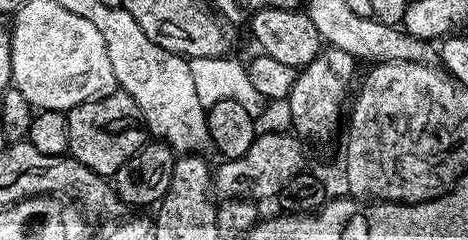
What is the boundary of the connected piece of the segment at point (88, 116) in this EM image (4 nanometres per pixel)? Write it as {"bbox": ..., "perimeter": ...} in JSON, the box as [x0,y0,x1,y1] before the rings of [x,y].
{"bbox":[66,90,149,178],"perimeter":[[[121,90],[78,104],[66,113],[66,118],[70,155],[104,178],[114,177],[115,171],[125,166],[125,162],[129,162],[129,158],[133,158],[133,154],[137,154],[149,140],[141,110],[137,110],[133,98]]]}

